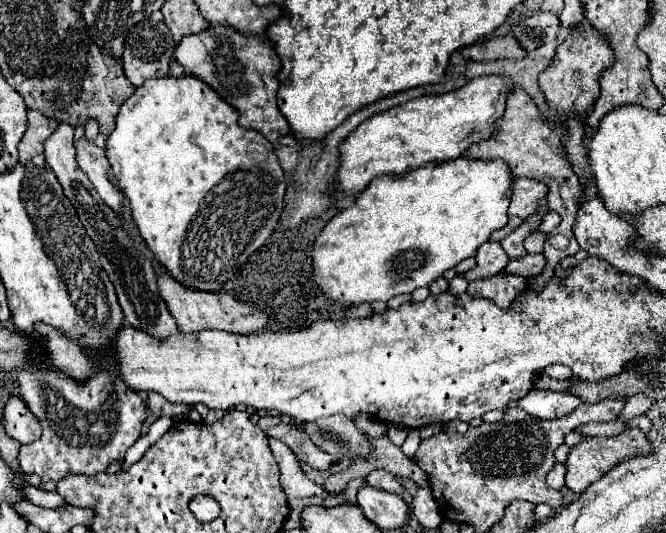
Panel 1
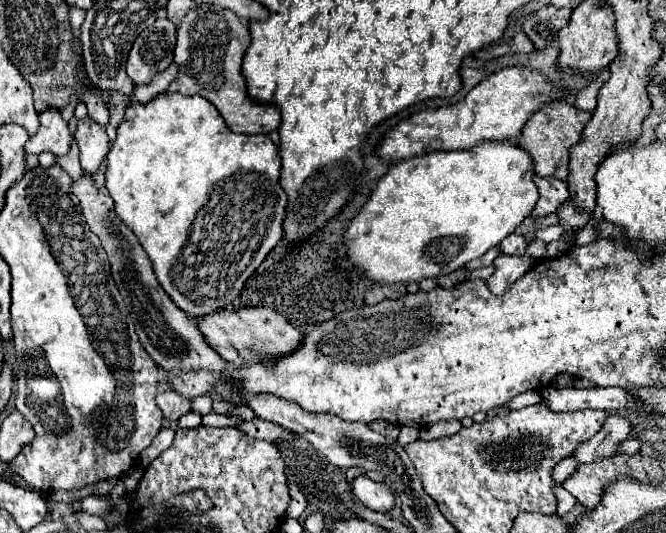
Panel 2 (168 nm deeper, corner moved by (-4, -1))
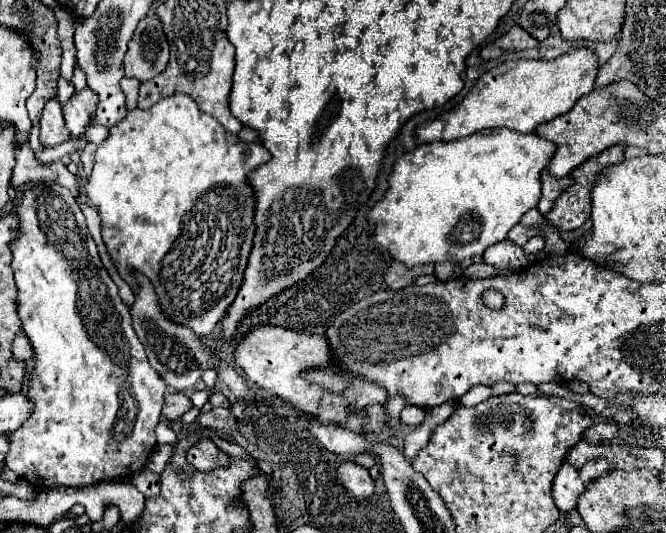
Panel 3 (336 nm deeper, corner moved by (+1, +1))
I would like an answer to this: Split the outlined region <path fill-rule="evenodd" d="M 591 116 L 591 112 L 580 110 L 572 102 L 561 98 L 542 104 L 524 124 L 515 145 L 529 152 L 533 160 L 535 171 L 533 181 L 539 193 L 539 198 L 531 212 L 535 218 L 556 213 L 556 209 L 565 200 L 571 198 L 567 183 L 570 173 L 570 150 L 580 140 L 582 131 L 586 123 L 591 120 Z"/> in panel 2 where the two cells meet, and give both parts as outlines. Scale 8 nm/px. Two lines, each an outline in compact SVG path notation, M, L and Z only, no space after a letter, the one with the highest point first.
M564 98L548 101L526 121L515 145L530 153L535 175L567 182L570 173L570 150L580 140L582 131L586 123L591 120L591 116L591 112L576 108L572 102Z
M533 177L534 185L538 189L539 198L532 209L531 215L535 218L556 213L560 205L571 198L568 183L553 177Z

